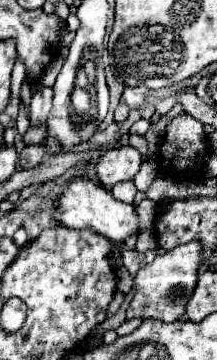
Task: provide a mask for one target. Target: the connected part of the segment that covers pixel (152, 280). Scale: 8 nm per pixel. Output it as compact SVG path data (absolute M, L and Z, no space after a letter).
M199 242L181 244L163 256L157 256L153 262L145 264L135 276L135 292L127 306L127 318L155 318L161 322L175 322L185 314L185 304L189 302L199 268Z

